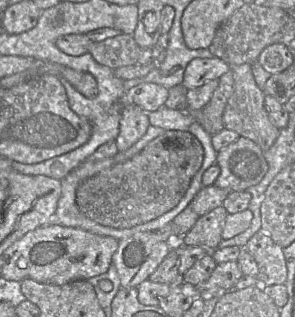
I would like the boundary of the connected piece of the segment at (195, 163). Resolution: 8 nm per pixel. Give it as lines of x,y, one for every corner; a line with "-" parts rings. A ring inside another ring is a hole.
164,130
129,160
116,163
82,180
76,189
76,203
85,216
106,227
128,229
147,223
177,206
186,193
193,176
200,169
203,155
201,143
189,131

